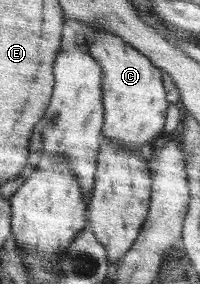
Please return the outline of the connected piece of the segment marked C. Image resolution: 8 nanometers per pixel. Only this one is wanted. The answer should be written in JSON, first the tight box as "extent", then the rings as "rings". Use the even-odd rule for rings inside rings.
{"extent":[85,28,167,149],"rings":[[[94,28],[93,34],[85,37],[88,47],[85,49],[101,65],[103,78],[101,83],[104,123],[102,133],[105,138],[124,147],[134,149],[143,144],[153,144],[155,139],[165,134],[167,106],[163,89],[164,73],[144,54],[126,43],[119,36]]]}

